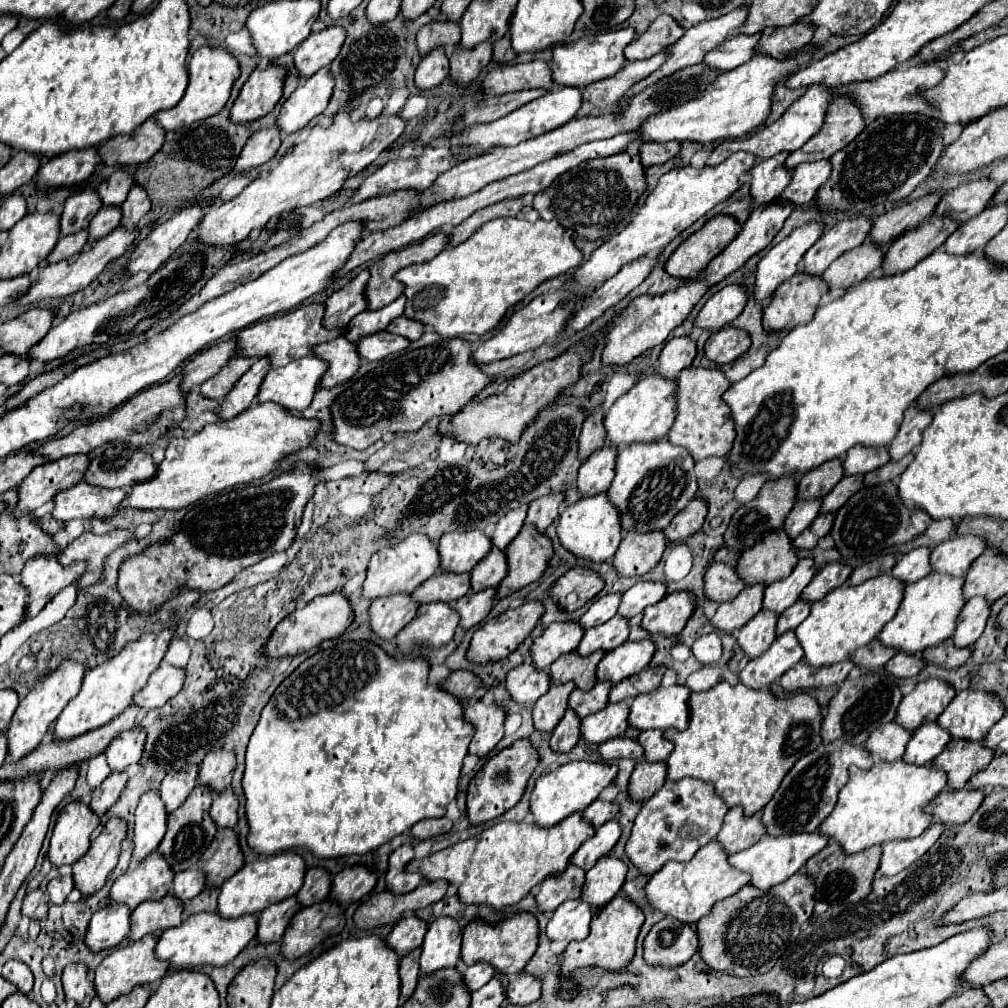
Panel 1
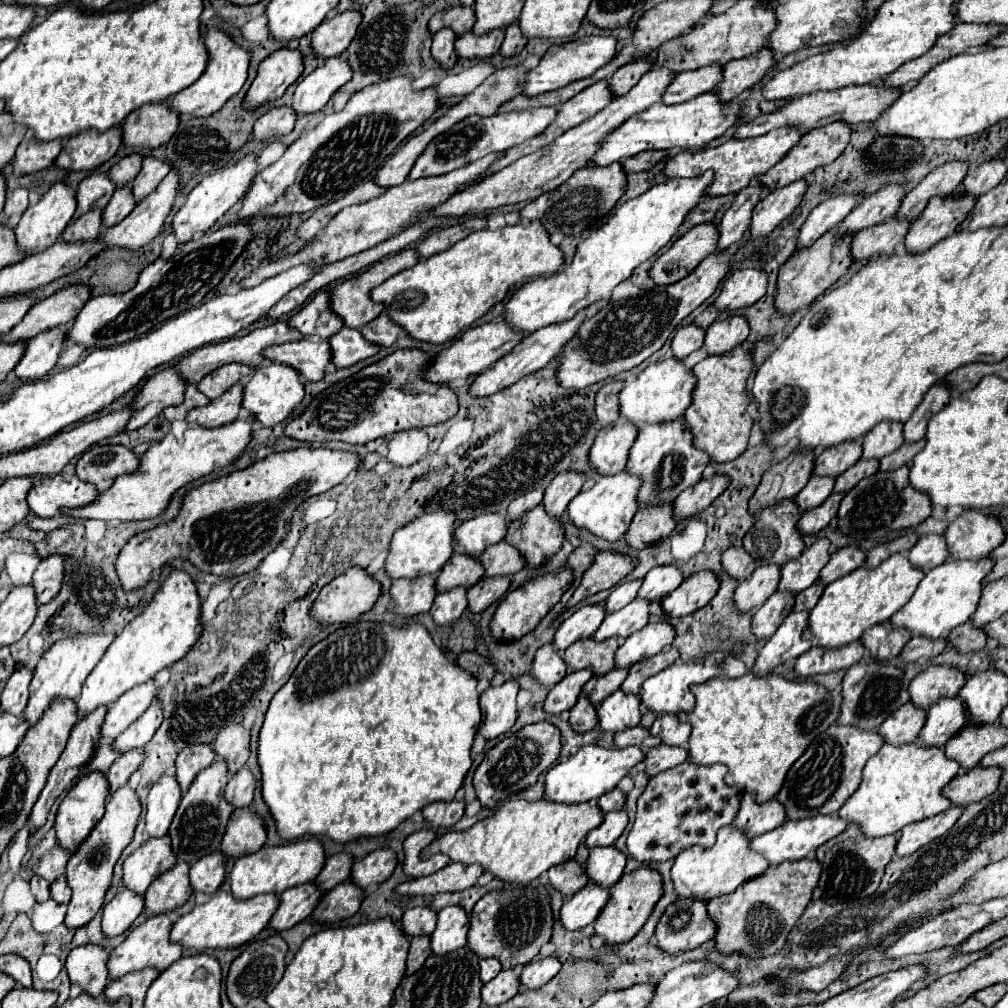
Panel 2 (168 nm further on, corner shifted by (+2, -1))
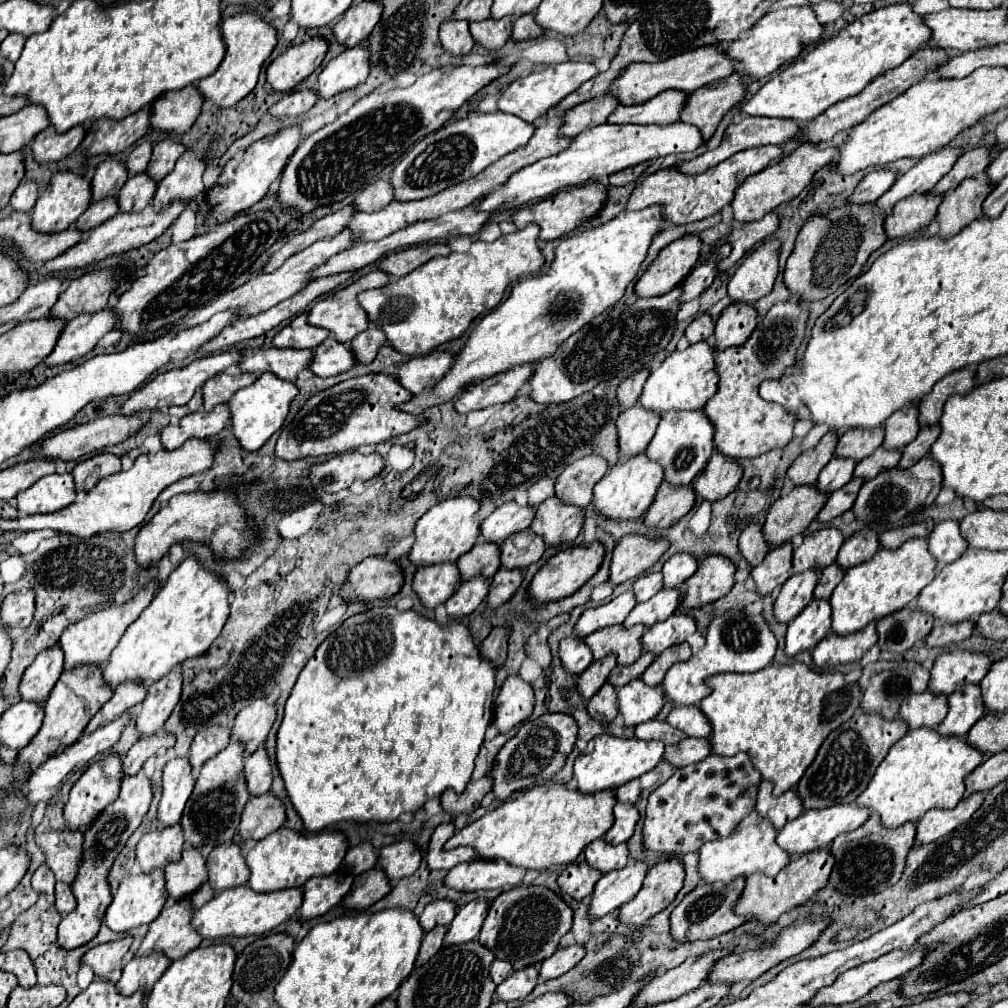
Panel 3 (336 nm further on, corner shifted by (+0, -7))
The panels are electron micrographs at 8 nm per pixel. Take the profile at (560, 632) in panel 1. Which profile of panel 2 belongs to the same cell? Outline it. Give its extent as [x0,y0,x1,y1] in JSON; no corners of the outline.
[554,602,608,652]

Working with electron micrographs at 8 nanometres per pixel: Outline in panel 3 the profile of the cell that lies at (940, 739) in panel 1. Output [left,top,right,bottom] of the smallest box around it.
[936,686,984,736]

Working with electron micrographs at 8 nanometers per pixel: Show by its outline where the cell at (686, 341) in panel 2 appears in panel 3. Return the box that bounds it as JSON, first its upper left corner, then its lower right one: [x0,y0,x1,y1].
[686,314,714,344]

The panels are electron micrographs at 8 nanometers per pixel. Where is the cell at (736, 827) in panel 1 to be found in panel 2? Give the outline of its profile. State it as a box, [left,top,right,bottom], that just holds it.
[734,792,786,838]

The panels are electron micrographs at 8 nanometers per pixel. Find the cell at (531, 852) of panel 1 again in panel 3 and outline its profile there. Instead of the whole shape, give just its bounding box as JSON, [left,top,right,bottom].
[444,782,616,872]

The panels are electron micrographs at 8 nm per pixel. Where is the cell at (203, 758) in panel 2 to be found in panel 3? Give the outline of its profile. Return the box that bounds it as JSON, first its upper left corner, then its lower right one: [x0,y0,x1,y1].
[190,726,230,770]

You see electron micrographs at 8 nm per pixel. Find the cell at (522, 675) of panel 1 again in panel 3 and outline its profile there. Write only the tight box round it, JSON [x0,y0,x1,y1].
[558,636,592,674]

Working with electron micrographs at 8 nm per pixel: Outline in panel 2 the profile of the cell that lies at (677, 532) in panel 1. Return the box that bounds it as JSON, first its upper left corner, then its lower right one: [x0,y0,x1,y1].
[674,474,730,518]

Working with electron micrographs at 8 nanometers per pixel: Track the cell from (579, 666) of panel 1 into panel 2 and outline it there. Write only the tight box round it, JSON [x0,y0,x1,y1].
[564,636,620,676]

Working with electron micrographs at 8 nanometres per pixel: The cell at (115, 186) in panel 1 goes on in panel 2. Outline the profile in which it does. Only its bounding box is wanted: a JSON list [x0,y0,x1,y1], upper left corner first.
[108,154,142,186]

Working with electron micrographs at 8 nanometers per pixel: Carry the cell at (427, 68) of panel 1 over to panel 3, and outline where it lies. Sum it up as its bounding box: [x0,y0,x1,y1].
[438,20,474,56]

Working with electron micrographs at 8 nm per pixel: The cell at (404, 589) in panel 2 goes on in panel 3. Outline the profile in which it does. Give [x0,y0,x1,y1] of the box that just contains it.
[412,562,460,610]

